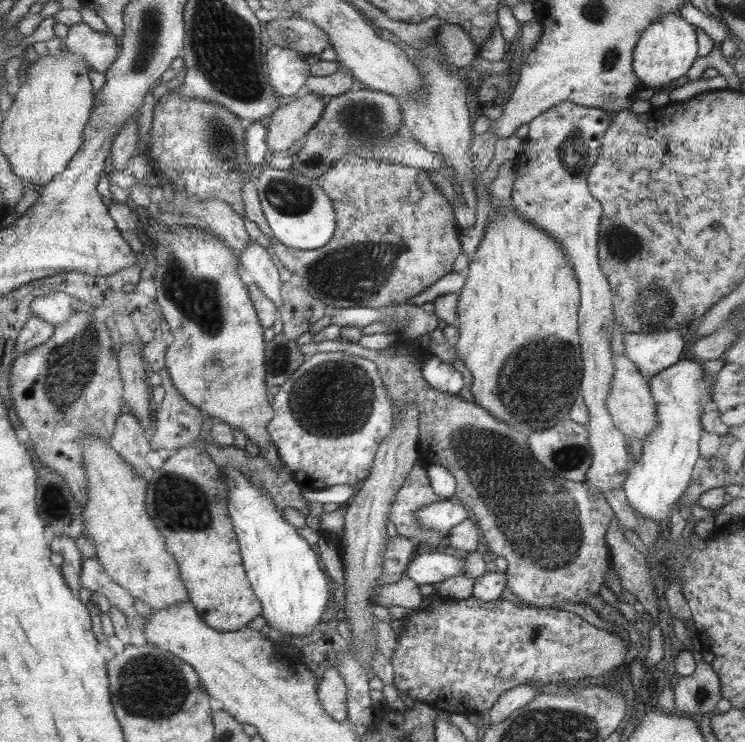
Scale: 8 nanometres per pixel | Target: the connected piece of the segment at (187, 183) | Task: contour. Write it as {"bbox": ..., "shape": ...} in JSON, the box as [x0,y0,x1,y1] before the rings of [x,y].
{"bbox":[144,91,251,218],"shape":[[[174,91],[163,94],[152,109],[144,154],[148,157],[151,174],[165,178],[186,196],[195,196],[197,200],[217,198],[244,218],[239,190],[240,184],[249,176],[247,170],[251,164],[247,162],[241,118],[227,112],[221,104],[199,98],[181,98]]]}

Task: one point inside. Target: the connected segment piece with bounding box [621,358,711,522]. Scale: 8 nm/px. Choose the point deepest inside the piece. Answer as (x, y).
(657, 479)

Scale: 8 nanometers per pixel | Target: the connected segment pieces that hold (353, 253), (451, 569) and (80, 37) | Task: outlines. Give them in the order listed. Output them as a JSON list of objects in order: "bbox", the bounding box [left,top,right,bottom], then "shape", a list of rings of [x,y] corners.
[{"bbox":[270,155,459,309],"shape":[[[354,155],[345,156],[337,160],[327,172],[321,174],[315,180],[316,186],[321,188],[321,191],[328,196],[329,202],[332,203],[332,208],[335,210],[336,223],[338,225],[337,232],[331,241],[321,248],[315,250],[295,250],[287,248],[279,243],[276,239],[270,240],[270,246],[277,256],[277,260],[289,271],[290,275],[295,274],[301,278],[301,288],[305,290],[312,298],[320,301],[324,306],[332,308],[351,308],[359,306],[362,308],[379,309],[389,307],[389,305],[401,305],[409,298],[416,297],[423,290],[428,289],[428,286],[440,280],[444,274],[451,272],[451,264],[453,260],[459,256],[459,228],[453,222],[453,214],[451,214],[451,206],[449,202],[441,196],[441,192],[433,186],[433,178],[429,172],[419,168],[410,168],[397,164],[388,164],[385,161],[369,159],[366,157],[355,157]]]},{"bbox":[403,551,463,588],"shape":[[[429,551],[415,554],[403,572],[403,576],[415,581],[419,588],[424,584],[440,583],[449,577],[463,574],[463,559],[459,560],[455,555]]]},{"bbox":[64,22,117,73],"shape":[[[83,22],[69,26],[64,38],[65,48],[75,55],[81,55],[95,72],[104,73],[117,58],[115,40]]]}]

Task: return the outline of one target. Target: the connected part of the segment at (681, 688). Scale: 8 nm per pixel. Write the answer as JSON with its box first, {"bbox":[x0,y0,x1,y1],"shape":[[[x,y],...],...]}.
{"bbox":[671,660,723,717],"shape":[[[701,660],[696,662],[690,676],[679,678],[679,682],[671,688],[674,697],[674,711],[689,714],[690,717],[712,715],[716,712],[716,704],[723,697],[720,695],[720,680],[711,664]]]}

